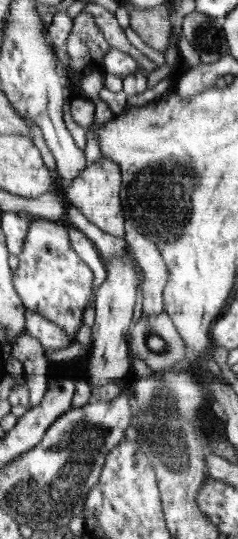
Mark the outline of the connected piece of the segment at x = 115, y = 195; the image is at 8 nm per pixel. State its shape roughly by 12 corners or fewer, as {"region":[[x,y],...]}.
{"region":[[101,156],[63,190],[94,226],[125,238],[121,167]]}

